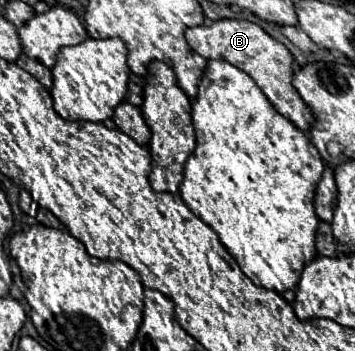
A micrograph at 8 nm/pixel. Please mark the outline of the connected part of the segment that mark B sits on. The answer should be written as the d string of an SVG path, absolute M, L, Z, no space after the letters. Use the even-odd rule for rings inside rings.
M218 19L212 25L188 27L184 35L188 45L204 59L224 59L234 67L242 69L244 73L248 73L254 79L254 83L262 89L262 93L268 97L268 101L276 107L278 113L288 117L298 129L308 131L314 117L306 107L306 103L302 101L302 97L298 95L298 91L292 87L294 57L282 43L270 37L260 25L244 19Z

